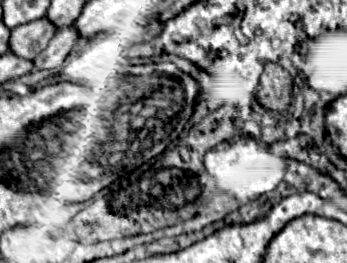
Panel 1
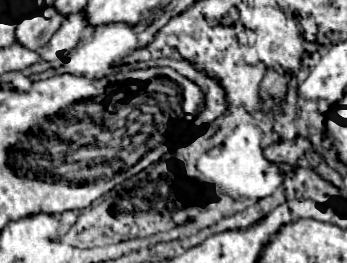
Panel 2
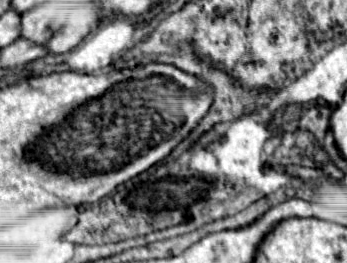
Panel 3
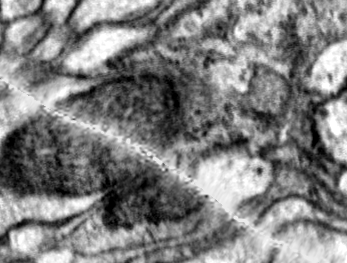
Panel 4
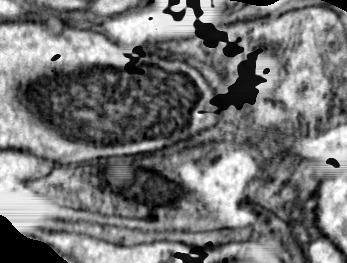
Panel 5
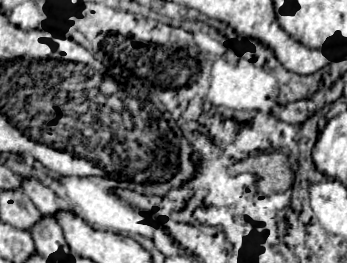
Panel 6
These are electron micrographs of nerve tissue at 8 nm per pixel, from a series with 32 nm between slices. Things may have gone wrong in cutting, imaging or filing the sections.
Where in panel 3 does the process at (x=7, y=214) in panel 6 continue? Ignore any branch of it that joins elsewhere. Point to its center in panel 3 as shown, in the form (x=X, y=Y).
(x=40, y=26)

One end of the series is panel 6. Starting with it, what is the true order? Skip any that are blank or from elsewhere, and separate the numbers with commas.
6, 4, 1, 2, 5, 3

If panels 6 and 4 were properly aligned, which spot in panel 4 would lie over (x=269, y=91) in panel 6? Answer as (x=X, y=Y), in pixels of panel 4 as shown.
(x=261, y=177)

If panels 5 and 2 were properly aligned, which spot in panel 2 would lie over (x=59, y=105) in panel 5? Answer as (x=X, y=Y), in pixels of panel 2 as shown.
(x=58, y=154)

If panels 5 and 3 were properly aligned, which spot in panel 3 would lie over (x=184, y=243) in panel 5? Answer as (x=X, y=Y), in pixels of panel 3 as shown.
(x=229, y=229)

